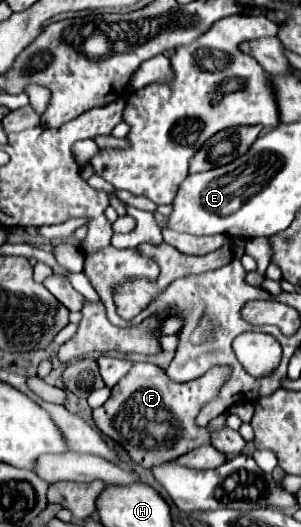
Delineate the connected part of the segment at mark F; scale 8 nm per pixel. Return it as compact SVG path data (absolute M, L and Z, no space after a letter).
M136 362L132 364L130 372L112 388L108 402L94 410L94 424L100 428L100 432L122 444L130 458L144 468L176 460L198 446L210 444L210 432L224 428L224 416L214 418L206 428L198 428L194 418L198 410L210 398L214 398L228 374L230 368L218 366L194 382L176 384L156 364Z

